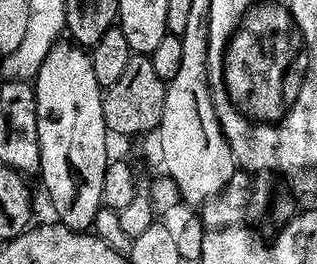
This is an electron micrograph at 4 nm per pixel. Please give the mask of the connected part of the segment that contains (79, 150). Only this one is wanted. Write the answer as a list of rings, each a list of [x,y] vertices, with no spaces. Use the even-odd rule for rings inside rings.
[[[55,42],[51,44],[47,57],[40,62],[38,75],[32,81],[34,90],[34,113],[36,130],[40,142],[40,166],[42,184],[46,187],[46,196],[54,207],[57,223],[68,226],[74,232],[85,232],[93,225],[99,208],[103,207],[101,188],[104,186],[104,174],[108,163],[106,139],[108,133],[104,122],[102,97],[104,90],[92,74],[90,52],[73,43]]]

